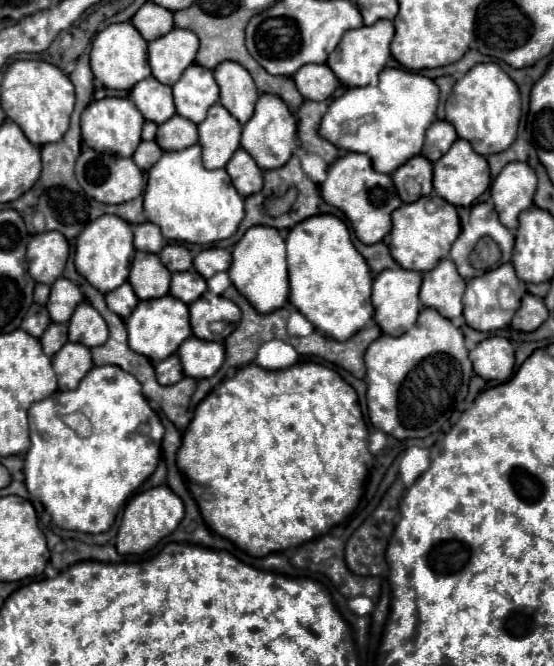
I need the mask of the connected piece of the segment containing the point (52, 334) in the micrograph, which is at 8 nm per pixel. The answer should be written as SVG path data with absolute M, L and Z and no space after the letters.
M51 322L47 326L47 332L43 332L43 336L39 338L41 346L43 346L43 352L47 356L55 356L55 352L67 344L67 326L65 324L55 324Z

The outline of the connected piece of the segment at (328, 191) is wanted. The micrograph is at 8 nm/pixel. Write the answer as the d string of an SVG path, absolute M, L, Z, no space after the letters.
M347 152L345 156L337 158L329 166L327 178L319 184L319 190L327 204L339 208L347 216L355 236L363 244L381 242L385 234L391 230L391 212L403 204L397 196L391 176L375 172L371 166L371 158L367 154L357 152Z

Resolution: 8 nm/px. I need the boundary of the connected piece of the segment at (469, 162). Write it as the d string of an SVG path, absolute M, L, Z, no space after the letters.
M455 140L445 156L433 162L433 190L455 206L473 206L473 202L489 188L489 166L483 156L479 156L467 140Z

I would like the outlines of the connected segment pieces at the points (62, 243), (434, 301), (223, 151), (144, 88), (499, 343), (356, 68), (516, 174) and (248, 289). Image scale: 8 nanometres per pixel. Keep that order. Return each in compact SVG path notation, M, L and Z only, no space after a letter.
M61 232L35 234L27 246L29 274L41 284L53 284L63 274L67 258L69 244Z
M445 258L437 264L437 268L423 274L419 298L423 306L435 308L443 318L451 320L463 312L463 292L465 280L459 276L453 260Z
M213 104L207 118L199 124L199 146L203 148L203 166L209 170L225 168L239 148L241 124L221 104Z
M153 76L135 84L129 92L129 98L139 108L143 118L149 122L163 124L175 114L171 88L165 84L159 84L159 80L155 80Z
M491 336L479 342L471 352L469 360L477 376L485 380L509 380L515 366L515 350L507 338Z
M377 20L371 26L361 26L351 32L345 32L345 36L337 44L335 52L331 52L327 66L335 72L335 76L342 86L346 88L367 86L385 68L385 64L389 60L389 44L393 40L393 34L395 34L395 28L393 28L391 20Z
M509 162L501 174L491 184L491 198L495 204L495 212L499 212L499 220L503 220L503 226L515 230L519 226L519 214L533 206L533 194L537 188L537 176L535 170L525 162Z
M253 226L233 247L233 264L229 268L229 278L241 296L247 296L259 312L275 312L283 308L289 300L289 280L285 262L285 242L279 230L269 226Z

